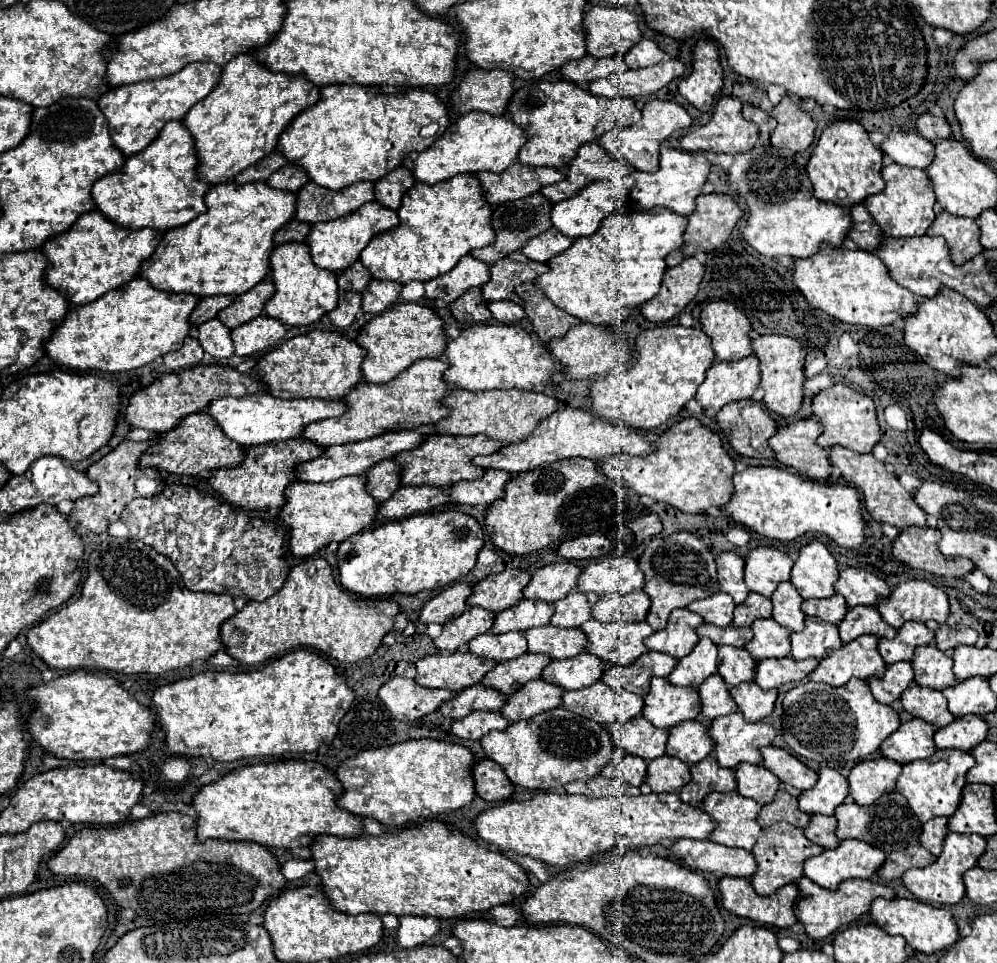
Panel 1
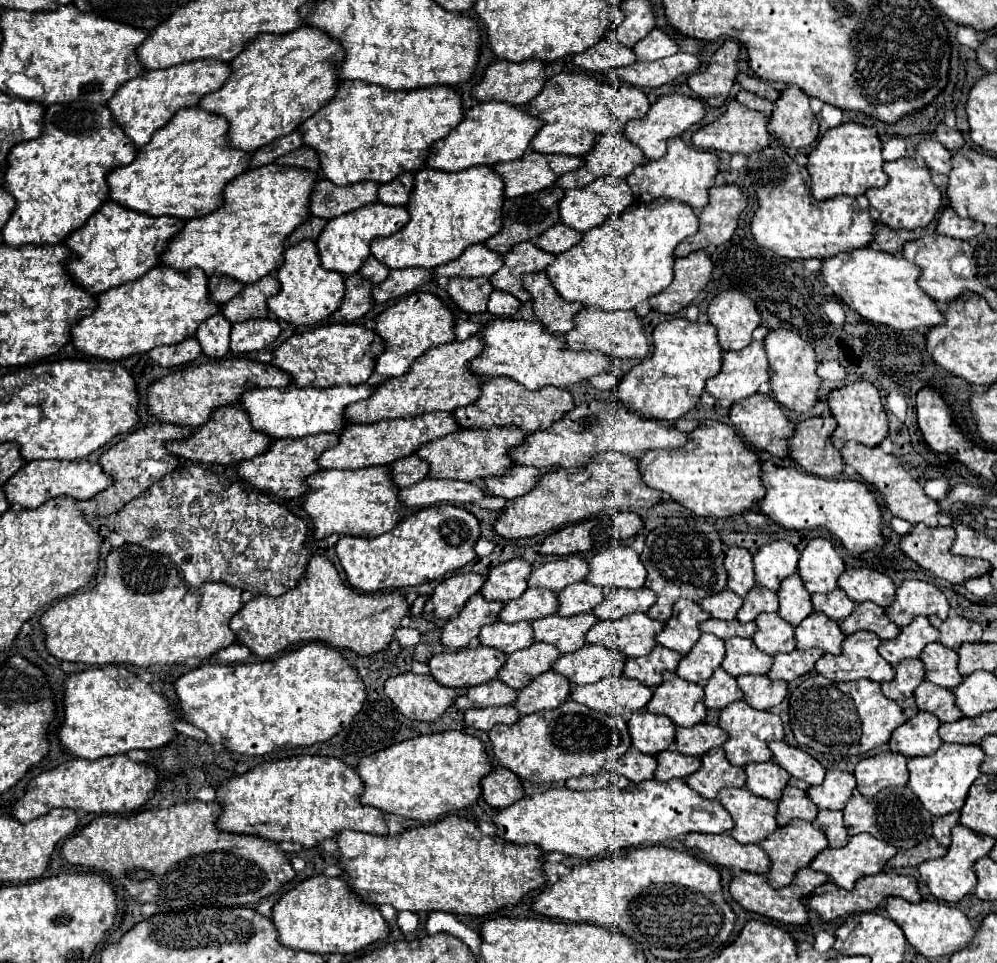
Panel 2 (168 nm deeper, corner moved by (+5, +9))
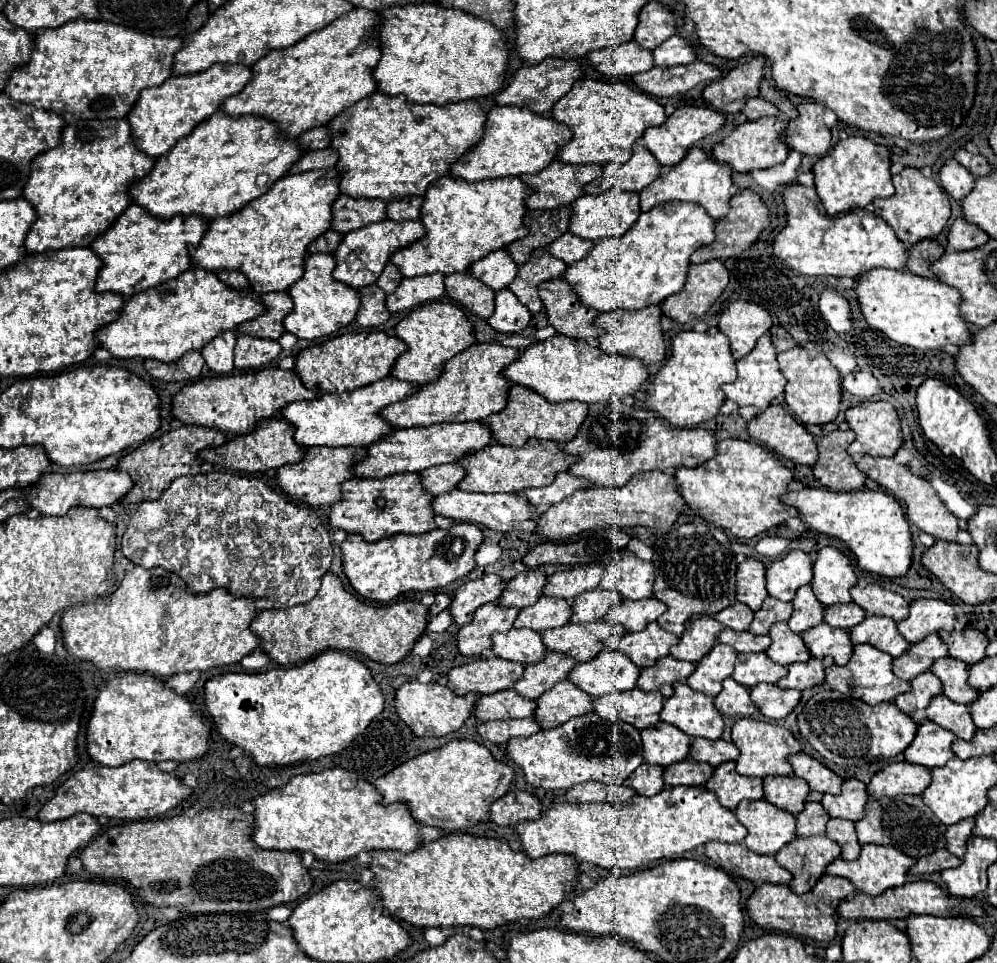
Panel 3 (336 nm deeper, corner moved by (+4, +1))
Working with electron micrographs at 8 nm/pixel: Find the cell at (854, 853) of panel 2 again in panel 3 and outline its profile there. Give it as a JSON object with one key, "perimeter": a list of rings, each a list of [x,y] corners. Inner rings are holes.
{"perimeter":[[[864,845],[862,853],[856,861],[844,861],[844,859],[836,859],[826,867],[828,875],[840,875],[850,879],[858,891],[866,893],[866,895],[880,895],[884,893],[884,889],[896,887],[896,885],[904,885],[906,883],[906,873],[908,869],[916,863],[916,859],[904,855],[902,851],[894,849],[894,847],[884,847],[884,845]]]}

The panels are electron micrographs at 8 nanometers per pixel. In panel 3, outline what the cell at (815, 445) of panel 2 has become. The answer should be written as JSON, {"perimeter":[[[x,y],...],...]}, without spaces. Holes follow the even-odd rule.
{"perimeter":[[[834,431],[818,441],[820,461],[814,465],[814,477],[834,491],[856,491],[864,487],[866,475],[860,473],[848,453],[848,445],[856,439],[854,431]]]}

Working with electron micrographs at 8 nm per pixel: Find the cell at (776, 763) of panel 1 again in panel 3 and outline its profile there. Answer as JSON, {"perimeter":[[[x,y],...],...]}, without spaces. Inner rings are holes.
{"perimeter":[[[798,753],[798,755],[788,757],[788,761],[794,767],[794,775],[806,779],[810,789],[820,791],[820,793],[832,793],[832,795],[840,793],[840,787],[844,781],[834,771],[830,771],[826,765],[816,761],[814,757],[806,753]]]}

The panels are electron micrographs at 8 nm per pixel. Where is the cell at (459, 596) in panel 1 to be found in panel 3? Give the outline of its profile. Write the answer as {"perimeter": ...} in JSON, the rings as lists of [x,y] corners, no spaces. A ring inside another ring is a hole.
{"perimeter":[[[484,575],[474,581],[466,581],[458,591],[454,593],[454,599],[450,603],[452,617],[458,625],[466,625],[474,617],[474,609],[498,601],[498,597],[504,591],[504,581],[498,575]]]}

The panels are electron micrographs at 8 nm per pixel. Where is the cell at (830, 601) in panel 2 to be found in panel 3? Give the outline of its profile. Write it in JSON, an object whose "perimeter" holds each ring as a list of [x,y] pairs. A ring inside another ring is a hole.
{"perimeter":[[[856,603],[830,605],[824,611],[824,621],[832,627],[842,627],[842,629],[852,629],[858,623],[862,623],[864,619],[866,619],[866,613]]]}

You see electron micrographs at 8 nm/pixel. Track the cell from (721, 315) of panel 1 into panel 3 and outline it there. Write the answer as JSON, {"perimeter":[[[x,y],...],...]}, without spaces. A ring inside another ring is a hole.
{"perimeter":[[[734,301],[722,313],[718,329],[730,339],[734,359],[748,355],[758,337],[768,333],[772,327],[772,317],[768,311],[750,301]]]}

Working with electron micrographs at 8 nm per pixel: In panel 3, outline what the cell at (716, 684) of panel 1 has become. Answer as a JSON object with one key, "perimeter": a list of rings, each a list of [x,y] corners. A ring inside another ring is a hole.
{"perimeter":[[[732,677],[724,681],[724,689],[714,697],[716,709],[728,717],[752,717],[758,709],[750,699],[750,691]]]}

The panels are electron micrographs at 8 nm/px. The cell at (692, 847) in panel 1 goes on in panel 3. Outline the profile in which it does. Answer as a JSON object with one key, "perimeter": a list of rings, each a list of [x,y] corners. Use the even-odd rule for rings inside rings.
{"perimeter":[[[706,843],[706,857],[722,871],[750,881],[788,883],[792,879],[792,873],[780,867],[772,855],[756,855],[740,843]]]}

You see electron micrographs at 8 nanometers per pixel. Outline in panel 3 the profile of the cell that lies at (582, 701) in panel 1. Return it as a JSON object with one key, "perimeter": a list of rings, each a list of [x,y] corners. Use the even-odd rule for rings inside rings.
{"perimeter":[[[632,689],[594,699],[594,713],[604,721],[624,721],[636,729],[648,729],[660,721],[664,697],[658,691]]]}

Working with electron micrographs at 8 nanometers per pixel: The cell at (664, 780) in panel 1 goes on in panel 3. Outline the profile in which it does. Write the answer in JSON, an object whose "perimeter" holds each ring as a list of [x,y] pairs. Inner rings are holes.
{"perimeter":[[[680,761],[664,769],[664,781],[670,787],[676,785],[704,785],[714,773],[714,767],[708,763]]]}

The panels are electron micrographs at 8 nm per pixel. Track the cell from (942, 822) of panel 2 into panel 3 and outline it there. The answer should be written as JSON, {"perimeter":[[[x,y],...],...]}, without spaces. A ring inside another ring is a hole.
{"perimeter":[[[964,819],[958,825],[948,827],[946,831],[946,849],[956,855],[956,857],[964,857],[966,853],[966,843],[972,837],[972,829],[974,829],[974,819]]]}

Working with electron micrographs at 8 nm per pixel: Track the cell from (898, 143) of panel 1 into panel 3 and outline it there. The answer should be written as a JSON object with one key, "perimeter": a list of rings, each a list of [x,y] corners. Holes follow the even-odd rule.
{"perimeter":[[[950,159],[940,169],[940,181],[952,199],[962,201],[974,189],[976,177],[966,167],[962,167],[956,159]]]}

